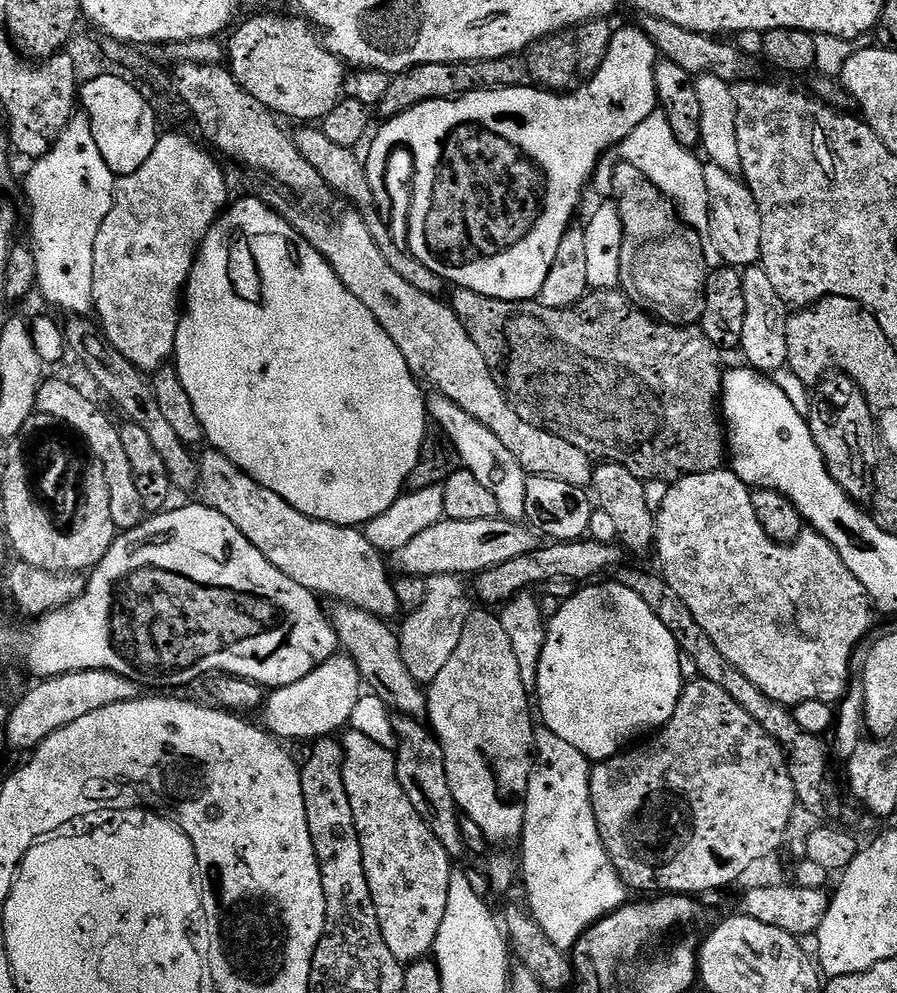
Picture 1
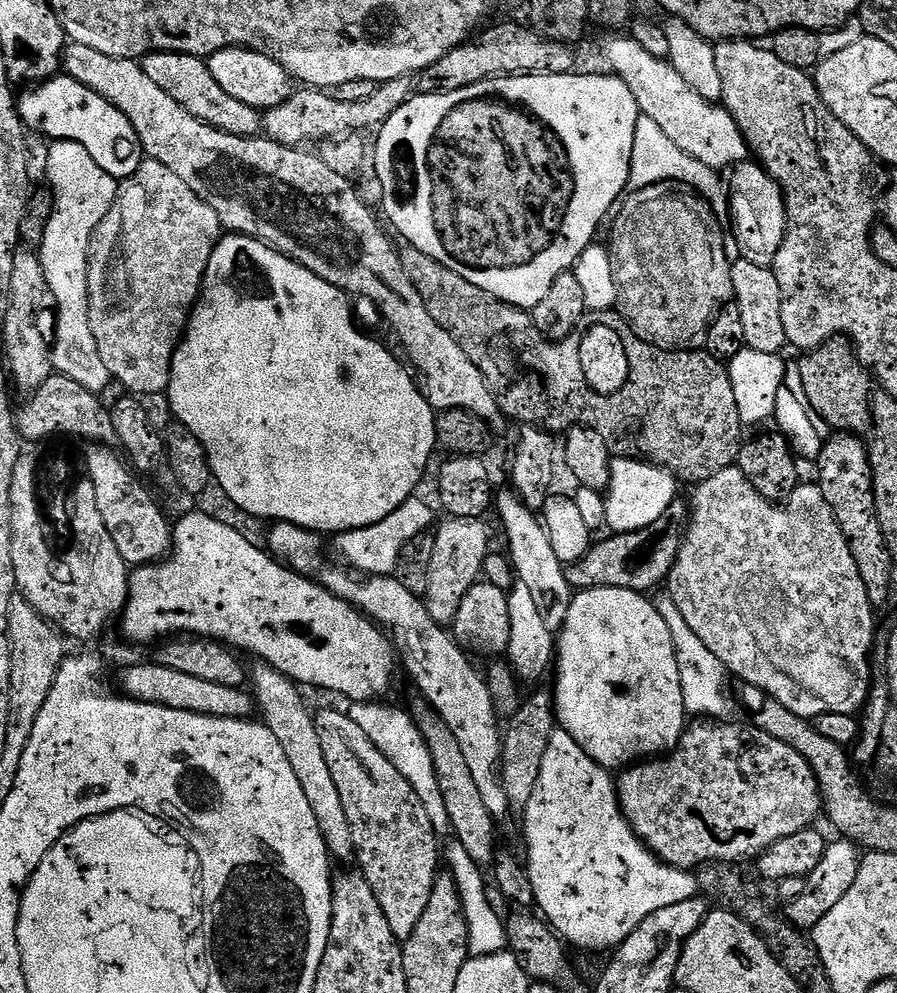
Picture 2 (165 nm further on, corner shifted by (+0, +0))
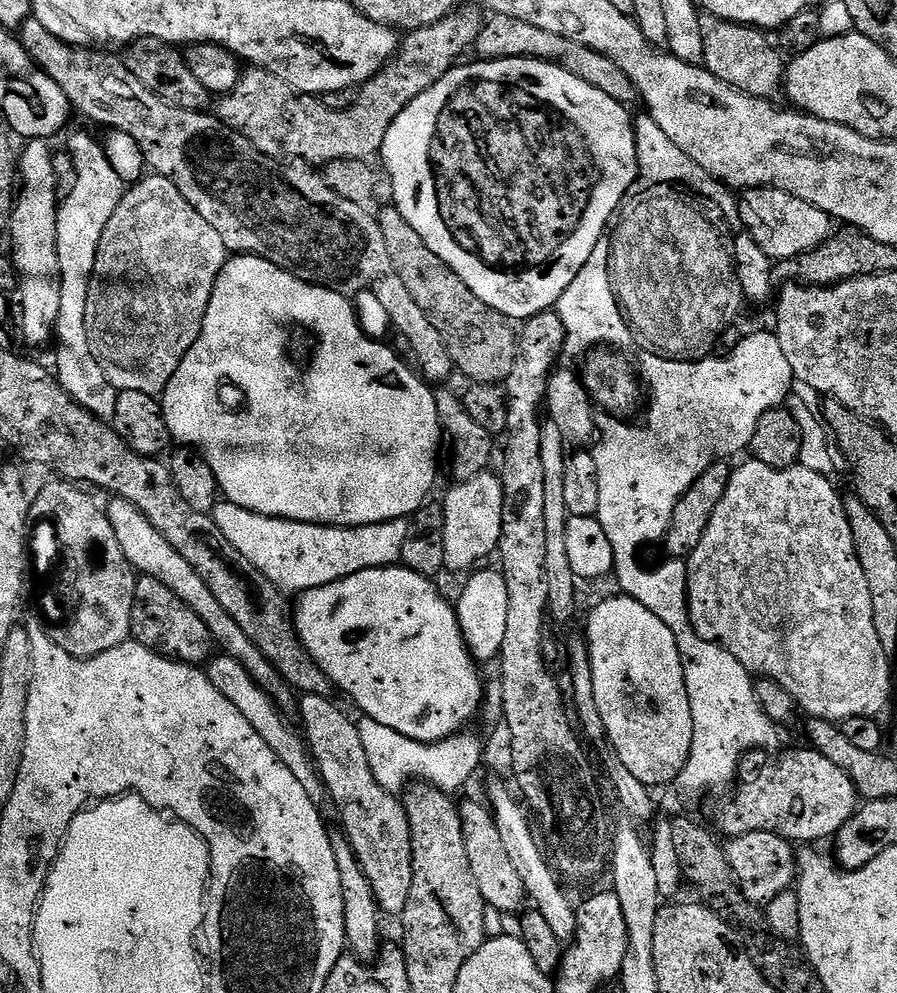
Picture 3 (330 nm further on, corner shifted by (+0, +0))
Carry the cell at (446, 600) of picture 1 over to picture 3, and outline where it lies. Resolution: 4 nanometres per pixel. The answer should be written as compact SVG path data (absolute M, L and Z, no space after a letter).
M485 470L477 476L469 476L456 482L448 492L448 497L442 500L444 509L444 566L450 573L464 572L475 569L483 556L497 551L502 534L502 510L504 509L504 488L500 485L500 477L495 471Z

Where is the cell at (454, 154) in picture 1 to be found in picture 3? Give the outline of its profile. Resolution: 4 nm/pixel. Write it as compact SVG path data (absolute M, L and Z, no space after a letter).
M522 58L480 60L475 63L461 63L451 72L447 72L437 84L430 86L430 90L426 90L426 94L418 94L418 98L414 98L414 102L410 102L410 106L406 106L406 110L402 110L402 114L398 114L398 118L394 118L390 130L386 130L386 142L380 148L379 155L384 156L384 168L388 171L389 178L392 179L391 203L402 214L402 218L406 218L406 222L410 222L410 226L414 226L414 230L418 232L418 238L422 238L422 242L426 242L426 246L430 246L430 250L434 250L434 254L438 254L438 258L442 258L442 262L446 262L446 266L450 266L450 270L454 270L454 274L458 274L458 278L462 278L462 282L466 282L466 286L470 286L470 290L474 294L478 294L478 298L482 298L482 302L486 302L486 306L498 310L509 321L523 322L529 320L534 314L555 309L559 305L566 286L570 286L570 282L574 282L578 270L582 270L582 266L586 266L590 254L594 254L594 246L598 246L598 242L605 239L616 213L620 211L621 202L625 196L629 195L630 189L637 181L636 130L633 117L628 117L629 109L625 105L614 102L614 98L610 98L610 94L602 94L602 90L594 90L594 86L590 86L590 82L582 82L582 78L574 78L574 74L570 74L565 68L559 68L557 64L548 64L544 60L523 60Z

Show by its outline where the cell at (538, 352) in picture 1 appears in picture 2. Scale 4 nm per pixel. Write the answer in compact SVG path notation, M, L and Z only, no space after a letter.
M405 243L403 247L399 249L402 270L414 282L414 290L418 290L418 298L430 310L430 318L482 370L482 378L509 421L521 420L521 425L553 434L567 434L577 426L598 430L613 457L642 460L664 468L689 486L714 478L714 474L722 474L722 470L739 461L746 425L738 414L738 402L734 402L734 386L727 367L708 351L654 348L636 337L616 310L588 312L565 340L553 342L540 333L525 309L499 300L474 286L474 282L466 282L462 274L454 274L442 262L434 262L430 254L422 254L413 244Z

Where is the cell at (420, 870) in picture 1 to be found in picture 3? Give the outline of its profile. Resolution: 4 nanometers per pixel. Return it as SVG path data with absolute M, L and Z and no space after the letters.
M301 695L298 700L299 727L316 763L316 770L328 787L334 808L336 804L340 824L344 827L343 835L370 882L377 906L385 917L399 917L408 905L412 881L410 822L403 803L380 786L371 773L365 747L359 738L357 721L339 712L330 701L328 696Z

